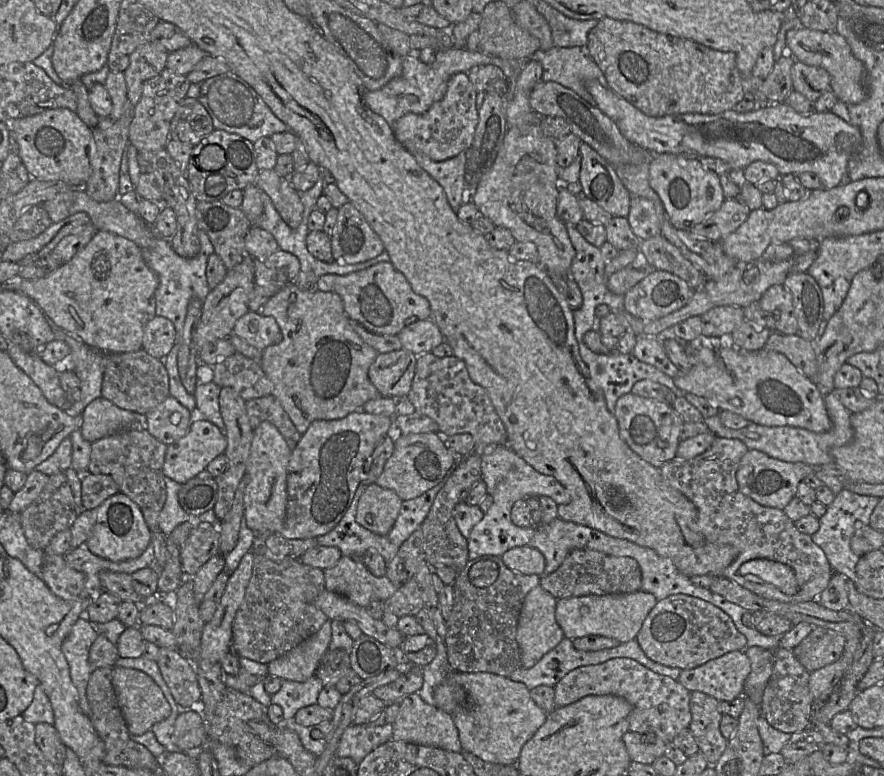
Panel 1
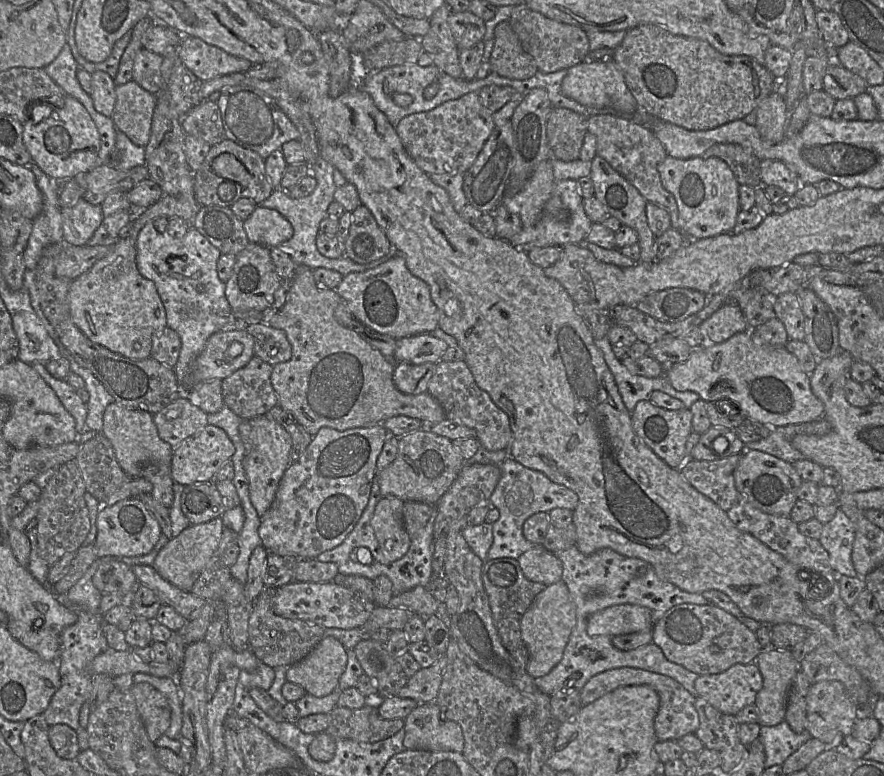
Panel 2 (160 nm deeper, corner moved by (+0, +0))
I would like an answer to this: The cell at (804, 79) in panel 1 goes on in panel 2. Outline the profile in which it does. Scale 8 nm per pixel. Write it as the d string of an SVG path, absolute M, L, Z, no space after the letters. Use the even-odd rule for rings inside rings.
M833 61L823 78L823 90L836 100L854 98L866 92L867 81L849 69Z

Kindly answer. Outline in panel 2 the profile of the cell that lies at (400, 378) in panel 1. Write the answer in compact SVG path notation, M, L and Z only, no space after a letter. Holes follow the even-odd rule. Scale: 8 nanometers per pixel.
M396 362L393 371L394 384L404 394L418 395L426 393L434 368L435 364L433 363L414 365Z

